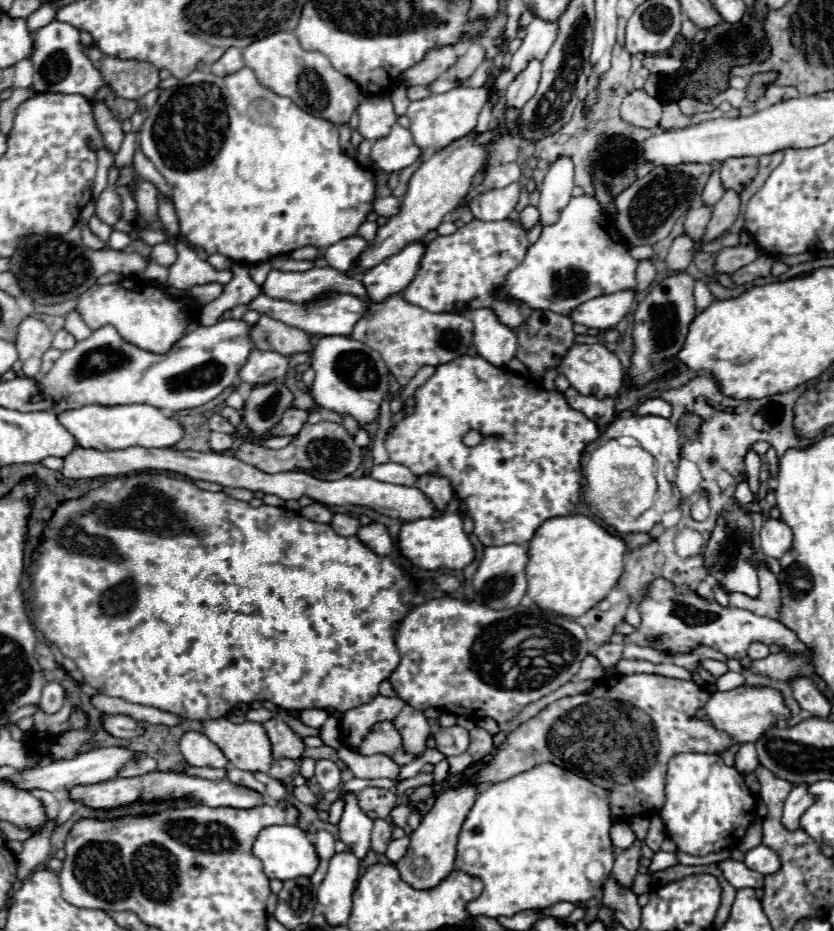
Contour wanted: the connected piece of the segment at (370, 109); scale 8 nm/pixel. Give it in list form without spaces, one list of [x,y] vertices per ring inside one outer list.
[[[366,96],[358,106],[358,118],[362,118],[362,130],[358,126],[358,132],[370,142],[388,136],[398,120],[388,96]]]

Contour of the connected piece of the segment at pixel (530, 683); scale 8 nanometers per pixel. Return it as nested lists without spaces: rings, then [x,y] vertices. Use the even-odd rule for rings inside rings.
[[[452,596],[414,606],[398,626],[396,646],[402,660],[390,676],[390,682],[406,704],[418,710],[434,706],[472,722],[488,716],[498,724],[506,724],[528,704],[570,682],[588,654],[586,632],[576,620],[562,618],[554,612],[542,612],[536,606],[528,610],[522,606],[494,610]],[[522,620],[532,620],[530,626],[538,630],[538,640],[528,640],[528,652],[508,656],[508,652],[500,650],[500,644],[510,632],[520,628],[518,624]],[[508,658],[514,658],[514,666],[518,668],[518,678],[512,688],[504,680],[506,674],[500,674]]]

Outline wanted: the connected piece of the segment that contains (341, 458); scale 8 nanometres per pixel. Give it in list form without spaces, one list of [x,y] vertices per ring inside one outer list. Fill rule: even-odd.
[[[318,422],[318,424],[304,424],[296,440],[280,450],[270,450],[260,444],[242,442],[242,446],[236,452],[236,458],[256,466],[262,472],[276,474],[276,472],[288,472],[288,470],[304,470],[316,478],[322,480],[340,480],[356,472],[362,460],[362,450],[354,444],[354,438],[348,436],[348,432],[342,428],[342,424],[336,422]]]

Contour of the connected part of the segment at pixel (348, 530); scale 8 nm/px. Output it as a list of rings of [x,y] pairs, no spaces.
[[[334,514],[330,526],[332,526],[334,532],[338,532],[340,536],[354,536],[354,534],[358,534],[360,522],[358,522],[354,516],[348,516],[348,514]]]

